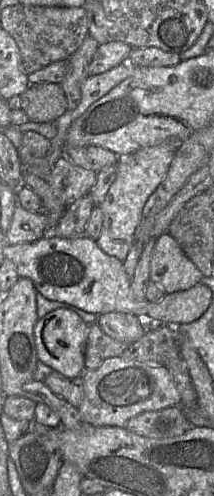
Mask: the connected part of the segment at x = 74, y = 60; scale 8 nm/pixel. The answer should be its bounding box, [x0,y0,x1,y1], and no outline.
[61,35,99,110]

